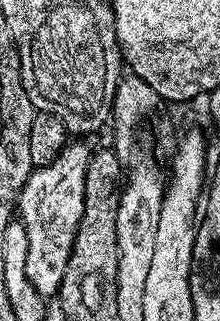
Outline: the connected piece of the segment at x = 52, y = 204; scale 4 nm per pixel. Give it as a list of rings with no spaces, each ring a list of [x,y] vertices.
[[[82,140],[67,143],[51,163],[33,170],[19,196],[17,217],[28,235],[25,271],[29,283],[44,299],[54,298],[65,279],[77,227],[81,223],[81,211],[85,207],[85,171],[92,150],[79,141]]]

